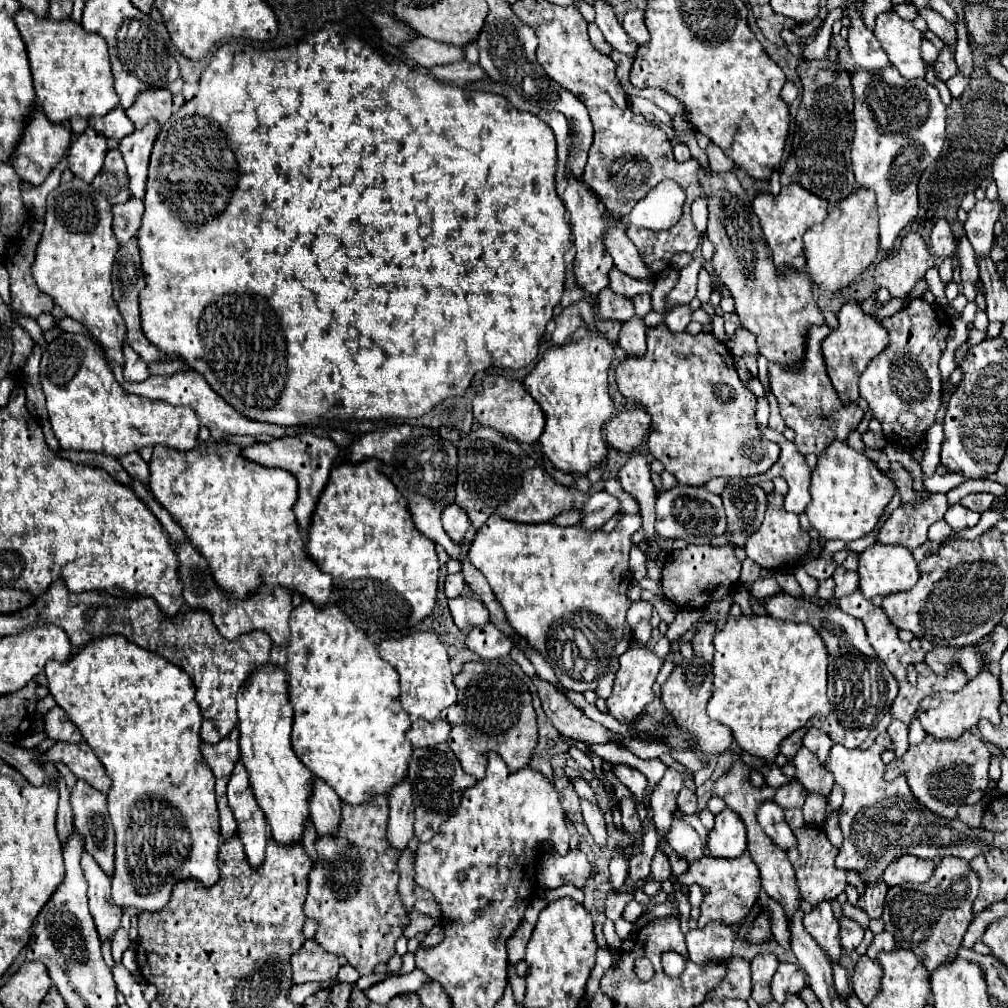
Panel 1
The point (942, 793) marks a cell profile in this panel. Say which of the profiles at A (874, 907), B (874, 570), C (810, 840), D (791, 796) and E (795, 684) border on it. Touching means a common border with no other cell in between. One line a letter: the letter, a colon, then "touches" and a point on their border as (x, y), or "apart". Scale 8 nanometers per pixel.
A: apart
B: apart
C: apart
D: apart
E: apart

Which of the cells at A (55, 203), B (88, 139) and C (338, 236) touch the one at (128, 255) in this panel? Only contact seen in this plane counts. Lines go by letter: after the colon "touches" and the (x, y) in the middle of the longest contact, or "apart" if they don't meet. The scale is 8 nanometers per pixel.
A: touches (113, 297)
B: apart
C: touches (138, 299)

